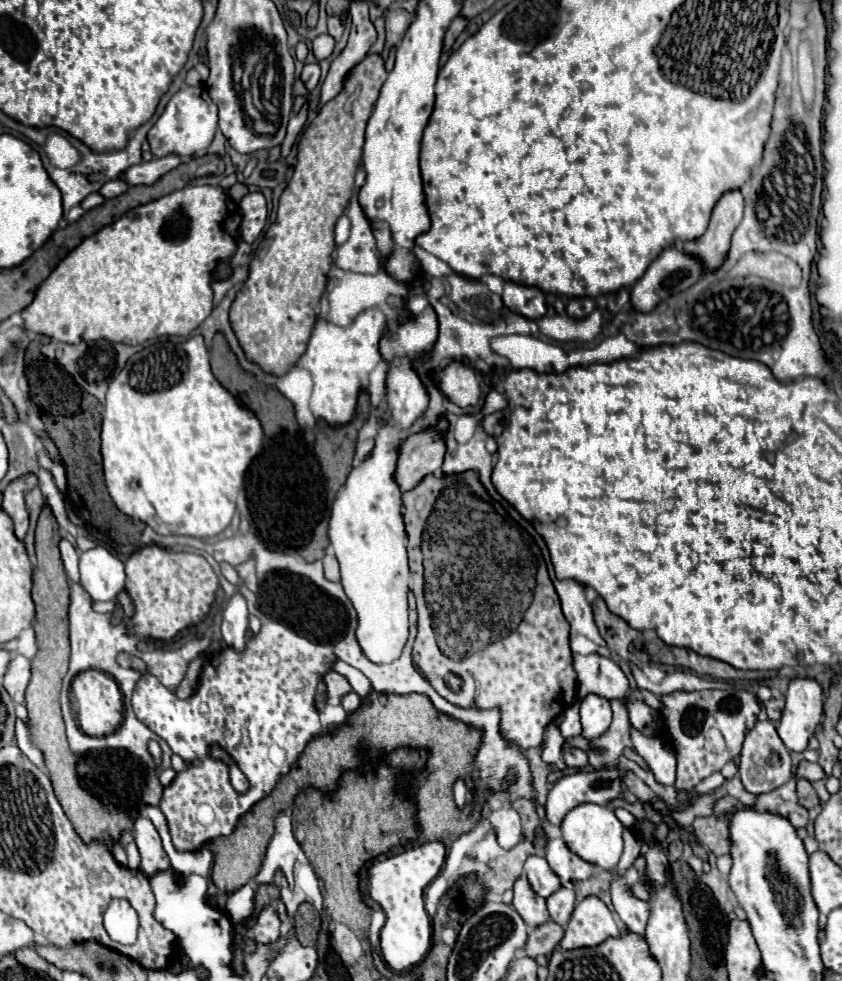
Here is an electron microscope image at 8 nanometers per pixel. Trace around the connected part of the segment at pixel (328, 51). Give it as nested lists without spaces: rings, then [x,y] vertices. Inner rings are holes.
[[[324,33],[324,35],[318,35],[318,37],[314,39],[312,51],[314,51],[316,59],[318,59],[318,61],[322,61],[322,59],[326,59],[326,57],[330,57],[330,55],[332,55],[334,45],[336,45],[334,37],[332,37],[332,35],[328,35],[328,33]]]

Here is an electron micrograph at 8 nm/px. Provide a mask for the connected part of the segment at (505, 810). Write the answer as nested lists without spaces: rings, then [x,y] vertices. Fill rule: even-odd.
[[[502,807],[492,811],[488,817],[490,825],[496,831],[496,839],[498,845],[502,849],[512,849],[520,839],[522,839],[522,823],[520,823],[520,815],[512,809],[512,807]]]

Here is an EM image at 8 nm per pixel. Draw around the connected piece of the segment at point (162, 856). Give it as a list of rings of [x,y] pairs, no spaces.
[[[136,817],[134,821],[134,841],[138,845],[142,863],[140,863],[140,871],[148,877],[170,869],[170,859],[162,847],[160,835],[156,831],[156,827],[152,825],[150,819],[146,817]]]

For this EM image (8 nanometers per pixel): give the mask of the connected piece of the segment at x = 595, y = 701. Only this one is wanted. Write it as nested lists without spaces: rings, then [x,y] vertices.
[[[586,695],[580,705],[580,721],[582,721],[582,737],[598,739],[604,735],[612,723],[610,701],[600,699],[598,695]]]

